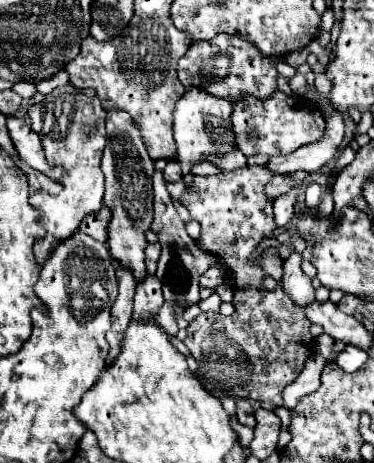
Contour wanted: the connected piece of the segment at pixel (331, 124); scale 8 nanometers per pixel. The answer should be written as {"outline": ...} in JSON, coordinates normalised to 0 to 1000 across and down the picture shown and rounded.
{"outline":[[[888,229],[888,244],[872,255],[866,294],[840,307],[797,320],[765,337],[727,337],[711,354],[727,376],[781,376],[797,367],[850,371],[866,354],[888,350],[904,333],[904,320],[922,294],[920,259],[912,244]]]}

